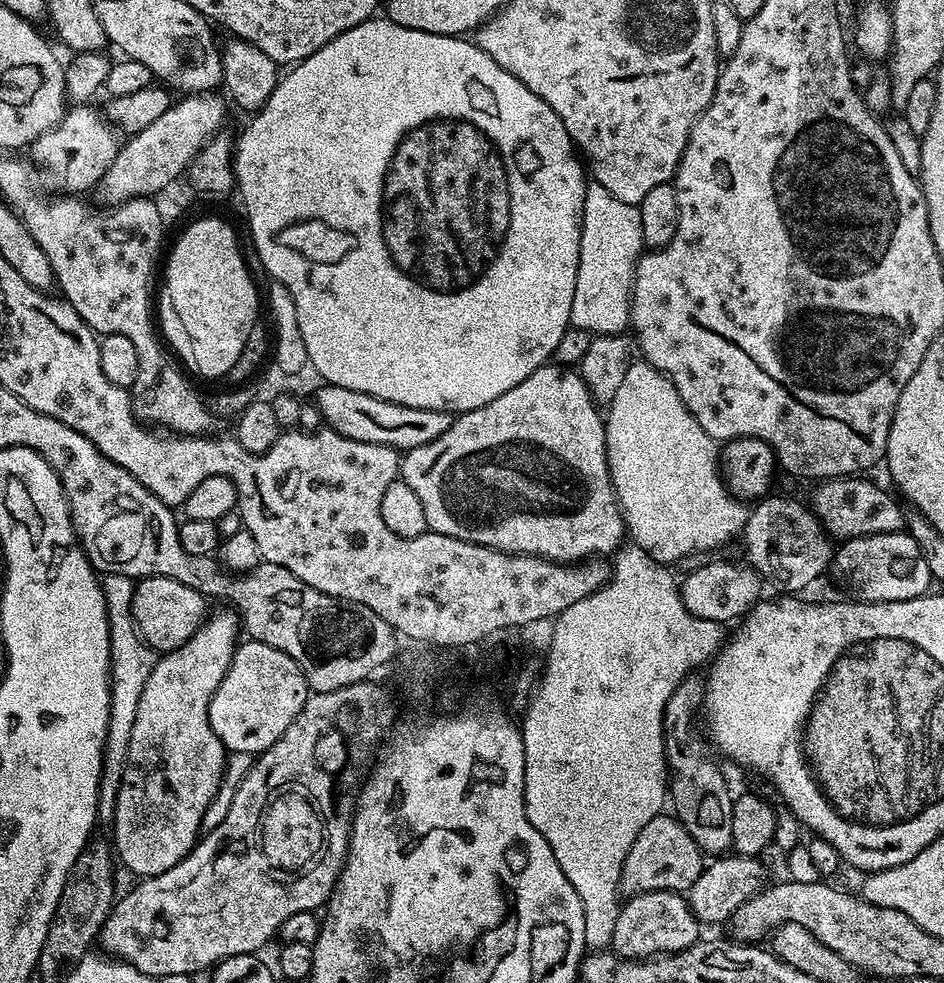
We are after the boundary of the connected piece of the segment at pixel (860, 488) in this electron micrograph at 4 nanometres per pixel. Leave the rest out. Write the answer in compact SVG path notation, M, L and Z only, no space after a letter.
M833 478L817 487L820 489L816 492L814 511L825 529L836 538L877 536L883 532L901 531L905 527L905 509L899 508L888 493L882 492L870 481L856 479L860 478Z

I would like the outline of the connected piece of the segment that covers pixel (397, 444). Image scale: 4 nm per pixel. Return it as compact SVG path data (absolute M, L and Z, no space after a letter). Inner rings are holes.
M325 383L323 387L318 399L323 423L346 438L354 438L358 442L388 444L397 450L417 448L446 434L454 419L450 412L402 406L389 400L379 400L370 394L346 390L337 384Z

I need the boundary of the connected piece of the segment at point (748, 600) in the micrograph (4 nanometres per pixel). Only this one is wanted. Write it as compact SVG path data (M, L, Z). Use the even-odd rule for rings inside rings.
M712 560L679 581L680 597L686 610L699 620L712 620L721 626L727 625L727 620L739 621L761 603L760 584L762 577L751 564L727 564L724 560Z

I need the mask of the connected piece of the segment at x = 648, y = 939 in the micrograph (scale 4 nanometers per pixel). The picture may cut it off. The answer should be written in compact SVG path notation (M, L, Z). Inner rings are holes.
M637 892L629 895L620 905L610 948L617 957L643 960L669 952L681 952L701 939L700 930L701 922L681 893Z

